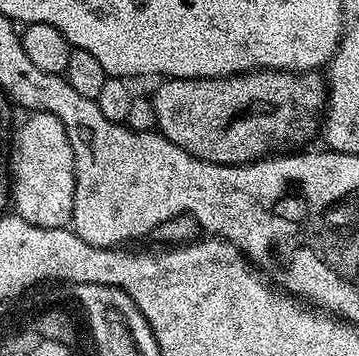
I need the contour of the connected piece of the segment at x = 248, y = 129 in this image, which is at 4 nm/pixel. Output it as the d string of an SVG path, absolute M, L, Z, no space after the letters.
M264 68L256 72L239 72L236 76L195 80L166 78L155 89L152 99L157 131L168 138L168 142L213 164L248 164L279 150L298 150L309 145L306 143L319 135L326 111L327 91L328 84L321 71L279 72L277 68Z

